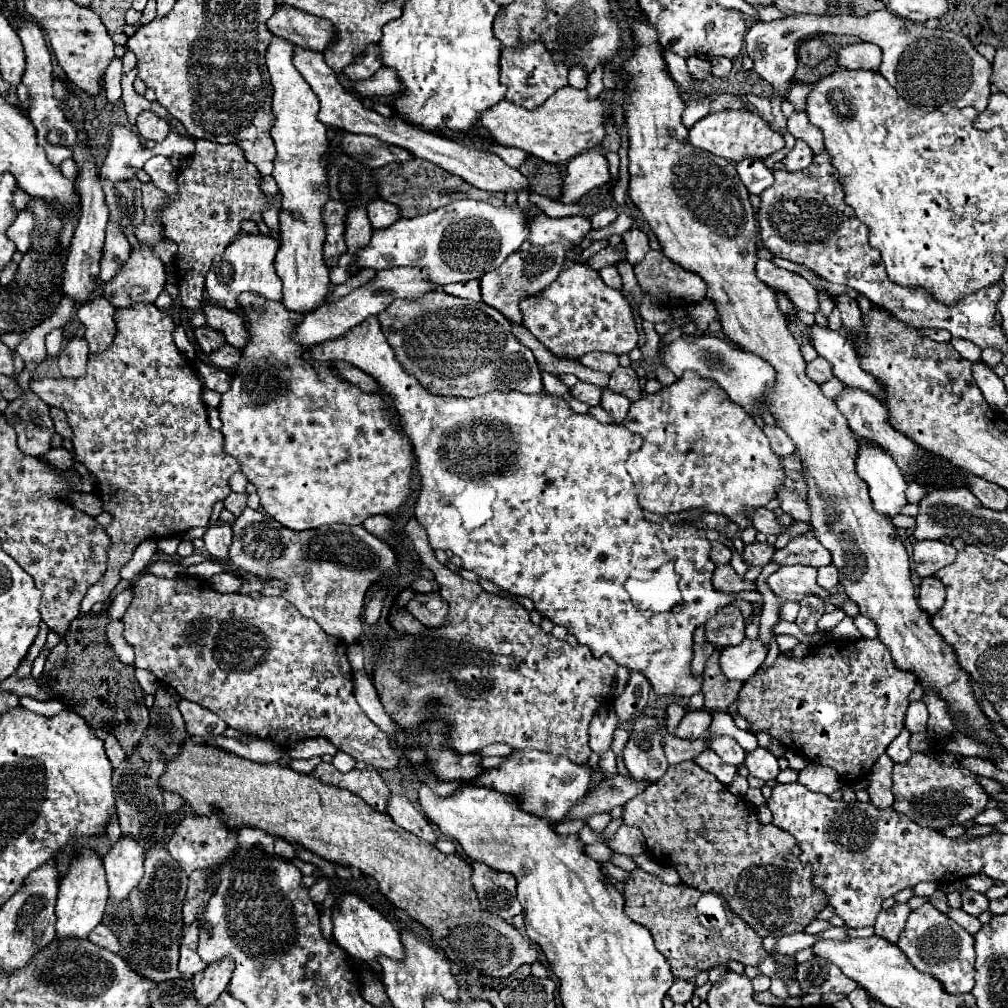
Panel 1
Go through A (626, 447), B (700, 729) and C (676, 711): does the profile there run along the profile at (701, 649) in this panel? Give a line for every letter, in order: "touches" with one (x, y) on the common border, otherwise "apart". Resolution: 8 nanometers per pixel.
A: touches (693, 651)
B: apart
C: apart

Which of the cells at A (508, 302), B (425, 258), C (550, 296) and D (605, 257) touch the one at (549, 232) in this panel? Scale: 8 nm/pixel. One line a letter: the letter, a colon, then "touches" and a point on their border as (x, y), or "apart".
A: touches (553, 242)
B: touches (529, 228)
C: apart
D: apart

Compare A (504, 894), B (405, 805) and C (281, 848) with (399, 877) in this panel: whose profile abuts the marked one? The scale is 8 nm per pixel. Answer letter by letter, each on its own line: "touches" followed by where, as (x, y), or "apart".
A: touches (478, 899)
B: touches (408, 830)
C: touches (283, 838)

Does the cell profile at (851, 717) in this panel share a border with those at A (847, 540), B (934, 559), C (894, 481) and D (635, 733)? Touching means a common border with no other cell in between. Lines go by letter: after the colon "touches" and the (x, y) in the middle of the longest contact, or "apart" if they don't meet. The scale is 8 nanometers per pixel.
A: touches (893, 660)
B: apart
C: apart
D: apart

